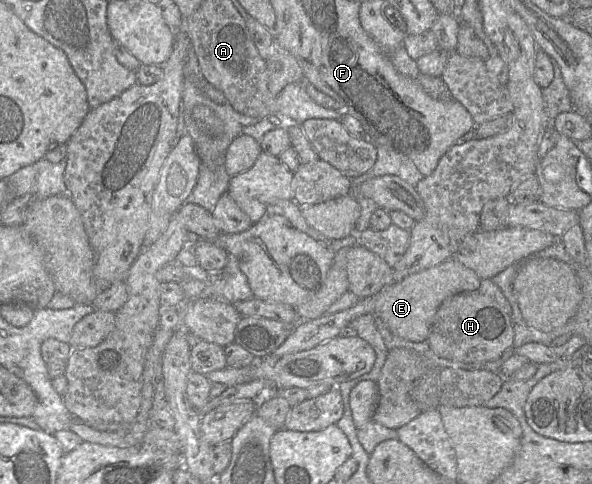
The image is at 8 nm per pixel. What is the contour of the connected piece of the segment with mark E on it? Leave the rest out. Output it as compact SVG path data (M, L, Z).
M451 257L434 267L411 274L400 282L386 285L376 294L373 314L381 319L394 335L413 342L425 341L429 335L434 315L441 303L454 294L478 290L480 282L481 279L476 272Z

